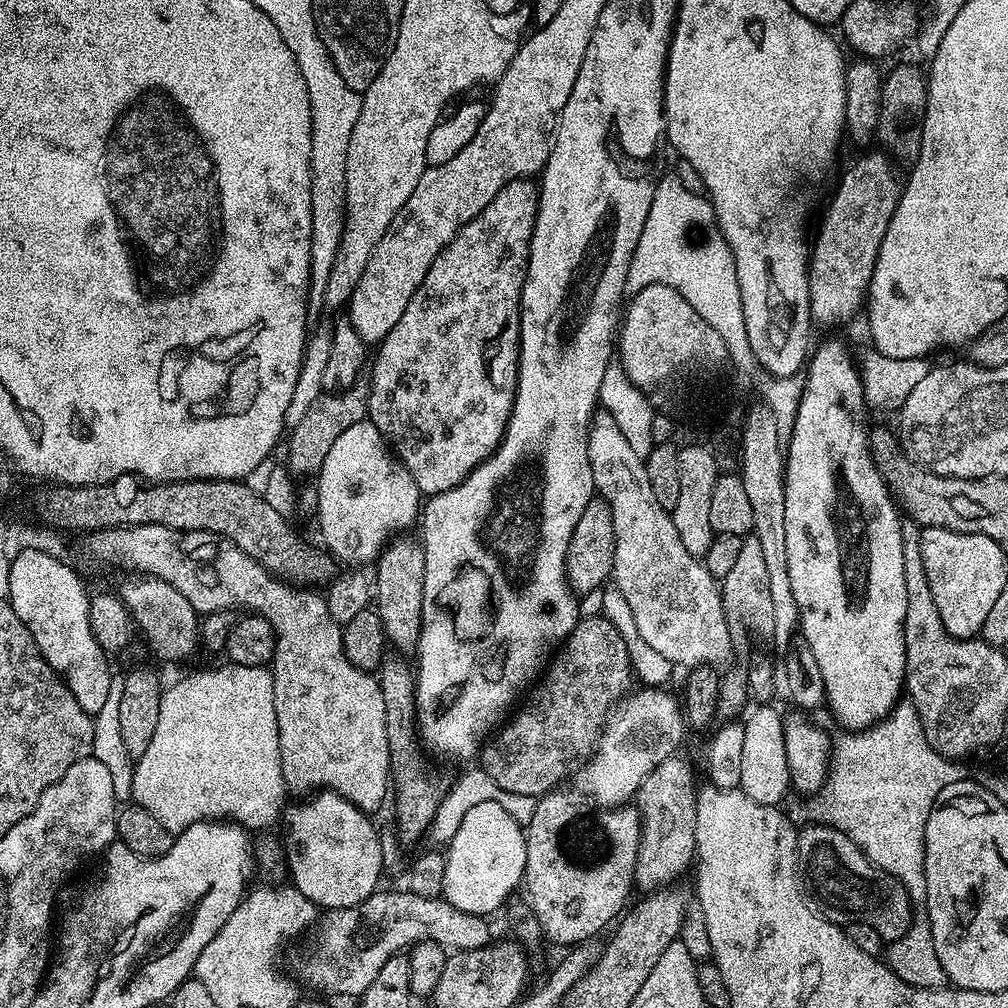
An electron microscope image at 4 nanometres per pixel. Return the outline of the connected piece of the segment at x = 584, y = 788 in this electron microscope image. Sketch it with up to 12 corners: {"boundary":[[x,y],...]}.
{"boundary":[[644,686],[609,715],[579,791],[601,808],[677,755],[682,704]]}

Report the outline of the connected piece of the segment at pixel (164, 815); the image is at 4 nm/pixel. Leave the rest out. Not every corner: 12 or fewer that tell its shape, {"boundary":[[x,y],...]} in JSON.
{"boundary":[[224,662],[163,689],[135,761],[123,679],[90,753],[166,830],[286,808],[274,682]]}

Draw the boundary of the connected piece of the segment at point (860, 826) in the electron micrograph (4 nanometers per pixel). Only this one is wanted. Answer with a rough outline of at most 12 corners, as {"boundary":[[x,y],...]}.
{"boundary":[[911,699],[835,737],[817,821],[893,876],[912,921],[886,948],[949,983],[928,921],[926,818],[961,765]]}

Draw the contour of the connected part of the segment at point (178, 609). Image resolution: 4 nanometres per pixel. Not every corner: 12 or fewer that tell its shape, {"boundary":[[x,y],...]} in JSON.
{"boundary":[[128,574],[118,595],[160,660],[184,660],[202,620],[170,582]]}

